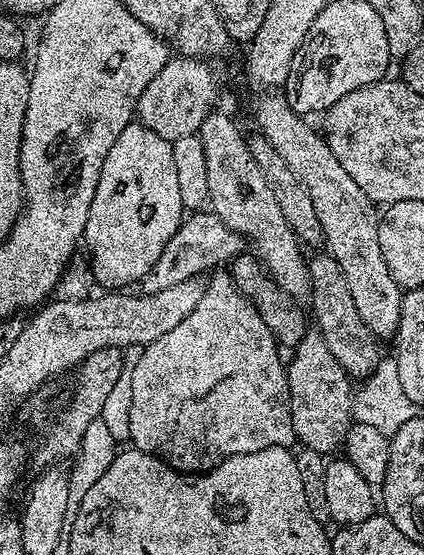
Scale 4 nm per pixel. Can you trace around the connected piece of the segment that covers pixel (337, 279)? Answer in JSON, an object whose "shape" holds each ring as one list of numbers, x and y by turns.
{"shape":[[330,255,323,256,308,261,308,274,312,280,310,313,320,337,326,347,330,347,330,355,338,359,349,378,363,379,371,375,376,370,376,364,382,360,381,342,374,331,362,323,362,315,358,315,358,307,354,307,354,298,346,287,346,275,342,275,342,267]]}

